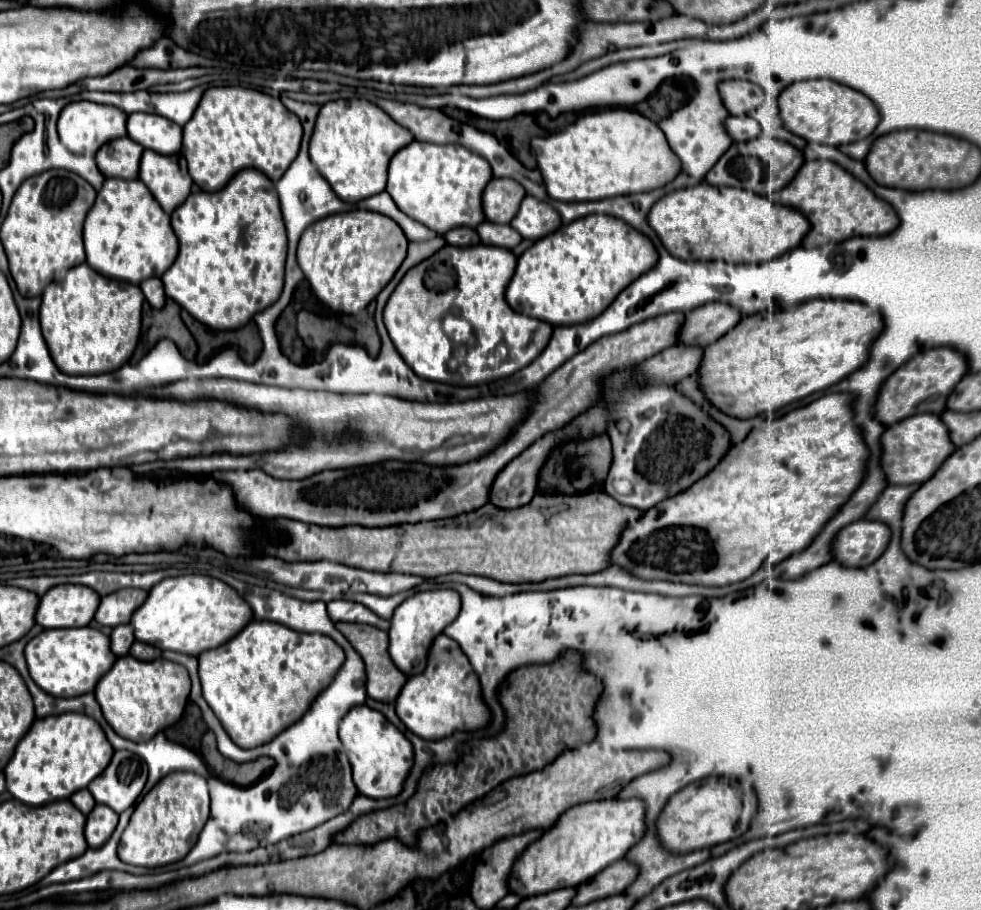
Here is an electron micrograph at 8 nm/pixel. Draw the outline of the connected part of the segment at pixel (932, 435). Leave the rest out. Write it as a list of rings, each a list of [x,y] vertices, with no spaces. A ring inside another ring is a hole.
[[[932,413],[912,415],[912,417],[906,417],[890,427],[886,427],[886,431],[880,437],[880,443],[882,443],[880,465],[886,475],[888,485],[924,483],[944,463],[946,455],[950,455],[950,451],[954,451],[954,447],[950,447],[950,443],[946,443],[946,427],[942,427],[940,417],[932,415]]]

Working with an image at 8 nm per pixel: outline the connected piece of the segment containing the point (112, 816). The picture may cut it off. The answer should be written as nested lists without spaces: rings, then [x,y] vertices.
[[[96,805],[86,817],[86,841],[90,847],[102,847],[118,825],[118,813],[106,805]]]

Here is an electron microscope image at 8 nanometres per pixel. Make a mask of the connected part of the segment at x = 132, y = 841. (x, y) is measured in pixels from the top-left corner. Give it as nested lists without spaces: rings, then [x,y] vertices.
[[[170,773],[160,779],[136,805],[126,831],[122,833],[118,857],[130,865],[162,867],[180,861],[196,845],[202,827],[208,821],[210,797],[208,783],[196,773]]]

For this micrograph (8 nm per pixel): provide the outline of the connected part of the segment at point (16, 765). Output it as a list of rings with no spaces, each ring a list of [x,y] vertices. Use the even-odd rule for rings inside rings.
[[[62,713],[36,719],[4,769],[6,787],[12,797],[26,805],[44,805],[68,799],[74,791],[86,787],[104,771],[112,753],[114,749],[102,727],[84,713]]]

